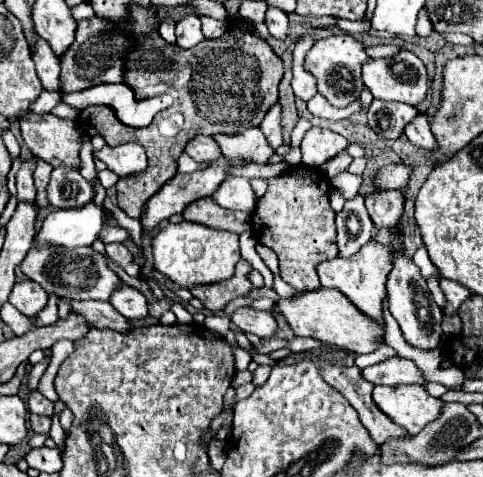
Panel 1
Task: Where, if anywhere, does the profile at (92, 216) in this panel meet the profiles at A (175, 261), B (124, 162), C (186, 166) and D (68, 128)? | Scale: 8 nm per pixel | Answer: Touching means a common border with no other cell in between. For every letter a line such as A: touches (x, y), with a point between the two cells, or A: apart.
A: apart
B: apart
C: apart
D: apart

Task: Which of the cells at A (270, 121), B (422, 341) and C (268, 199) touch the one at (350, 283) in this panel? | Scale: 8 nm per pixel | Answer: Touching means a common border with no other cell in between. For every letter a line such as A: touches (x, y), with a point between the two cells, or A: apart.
A: apart
B: touches (391, 268)
C: touches (320, 264)

